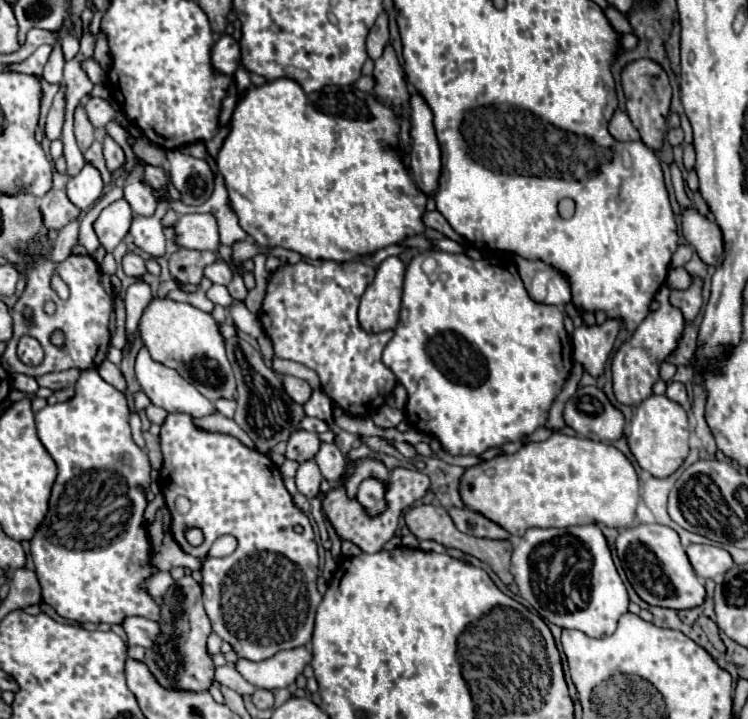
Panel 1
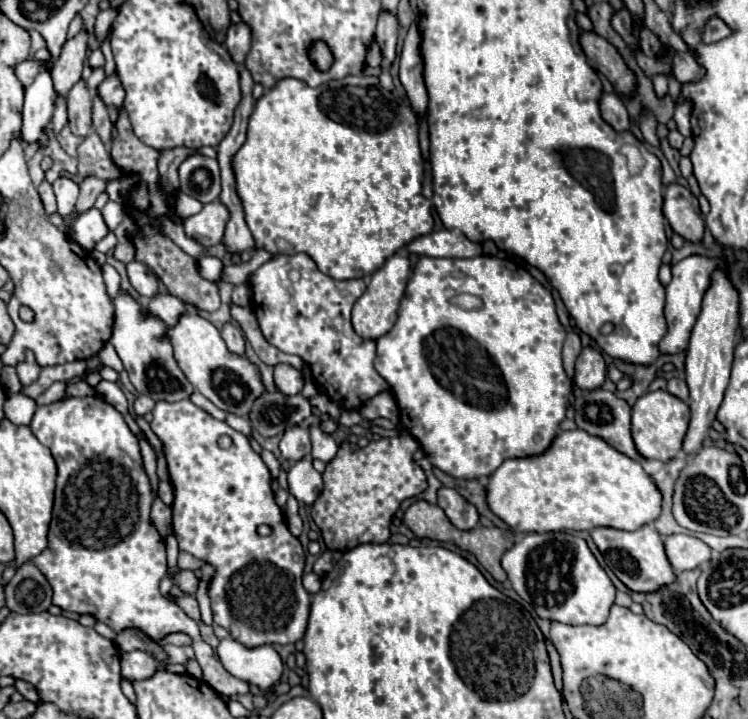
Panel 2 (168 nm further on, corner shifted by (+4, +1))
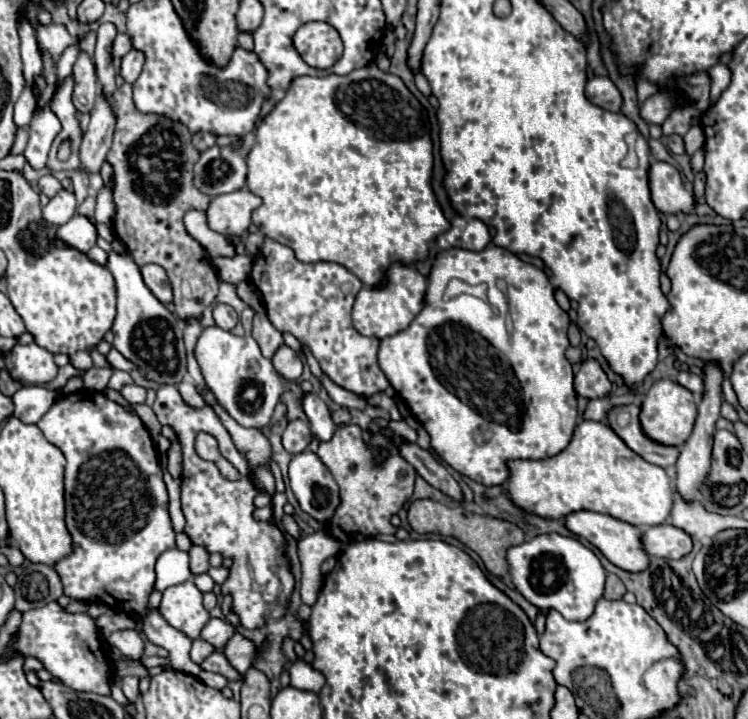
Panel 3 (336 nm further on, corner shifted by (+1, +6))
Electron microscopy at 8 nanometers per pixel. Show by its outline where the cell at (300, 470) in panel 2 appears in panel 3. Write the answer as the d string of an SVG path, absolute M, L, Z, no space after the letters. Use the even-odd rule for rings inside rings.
M310 449L292 457L290 487L302 511L318 519L320 523L328 521L340 503L338 485L332 473Z

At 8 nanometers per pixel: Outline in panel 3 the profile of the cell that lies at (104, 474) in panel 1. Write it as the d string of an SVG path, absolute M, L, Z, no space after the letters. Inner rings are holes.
M78 391L62 395L50 407L50 411L36 423L44 437L56 445L66 457L66 527L72 535L72 553L54 563L54 571L60 575L64 595L72 601L106 603L110 609L120 609L142 623L146 639L168 651L173 669L197 677L201 667L189 656L191 639L160 615L158 609L148 609L148 599L156 583L156 559L170 547L174 547L174 529L168 515L168 493L162 481L162 469L158 463L158 451L150 439L148 429L138 415L128 415L124 407L106 399L98 391Z

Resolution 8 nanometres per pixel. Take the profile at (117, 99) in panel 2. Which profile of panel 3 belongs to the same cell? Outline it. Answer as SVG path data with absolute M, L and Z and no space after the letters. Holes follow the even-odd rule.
M132 49L128 55L122 57L118 73L124 79L124 83L130 83L132 85L138 79L138 73L140 71L142 71L142 53L138 53L138 51Z

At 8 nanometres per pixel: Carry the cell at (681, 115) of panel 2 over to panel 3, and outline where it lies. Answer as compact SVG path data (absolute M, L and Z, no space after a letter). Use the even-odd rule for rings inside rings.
M716 63L706 71L706 75L710 77L710 103L714 103L720 97L720 93L728 87L730 71L724 63Z

